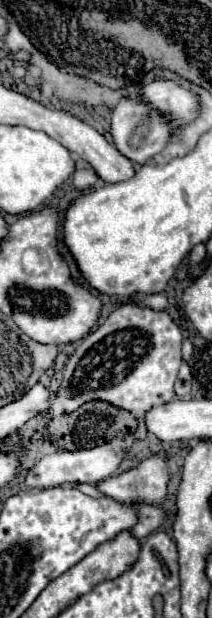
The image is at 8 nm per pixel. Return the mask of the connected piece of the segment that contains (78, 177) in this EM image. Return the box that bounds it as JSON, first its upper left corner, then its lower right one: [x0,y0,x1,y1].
[74,167,98,191]

